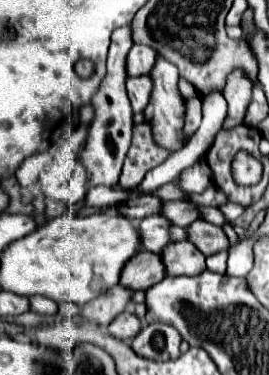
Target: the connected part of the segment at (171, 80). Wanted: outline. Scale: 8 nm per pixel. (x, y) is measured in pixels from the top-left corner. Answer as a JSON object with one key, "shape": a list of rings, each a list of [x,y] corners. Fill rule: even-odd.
{"shape":[[[158,57],[154,69],[150,72],[150,77],[152,77],[154,86],[148,109],[144,109],[144,121],[152,127],[154,143],[168,149],[170,153],[176,153],[176,149],[186,143],[186,137],[182,133],[184,115],[186,115],[186,101],[178,89],[178,69],[172,63],[168,63],[164,57]]]}

